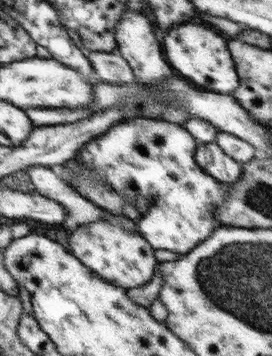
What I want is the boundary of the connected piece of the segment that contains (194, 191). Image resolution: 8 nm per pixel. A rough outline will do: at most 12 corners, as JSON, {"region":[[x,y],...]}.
{"region":[[157,119],[115,122],[72,163],[126,201],[137,233],[184,255],[217,224],[228,184]]}

